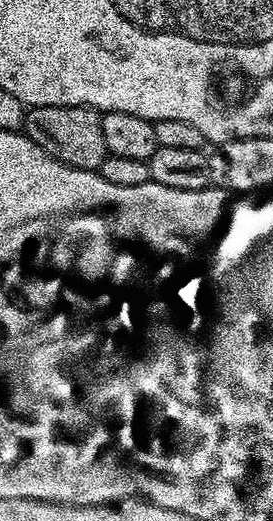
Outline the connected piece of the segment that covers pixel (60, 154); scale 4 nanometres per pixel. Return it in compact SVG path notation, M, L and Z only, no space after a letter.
M89 106L31 107L24 115L22 130L30 140L34 140L34 144L38 144L38 148L42 148L42 152L46 152L50 156L54 156L54 160L74 168L99 171L102 160L106 160L106 156L109 154L106 148L106 140L102 136L101 111L91 110Z

